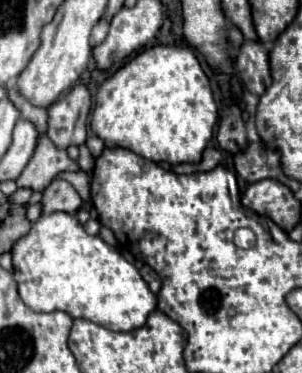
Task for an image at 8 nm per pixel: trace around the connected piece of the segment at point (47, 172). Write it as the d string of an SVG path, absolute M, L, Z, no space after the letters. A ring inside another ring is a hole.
M41 134L29 164L17 178L17 186L43 190L63 170L79 170L79 166L67 156L67 150L57 148L47 134Z

